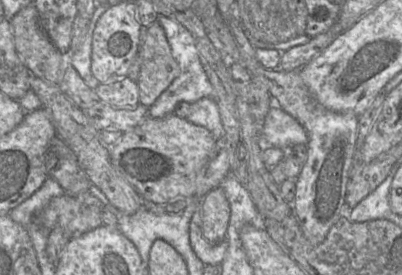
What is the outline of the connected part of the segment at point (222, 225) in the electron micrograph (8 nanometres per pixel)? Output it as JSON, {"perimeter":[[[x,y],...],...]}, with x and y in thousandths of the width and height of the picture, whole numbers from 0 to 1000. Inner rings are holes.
{"perimeter":[[[542,676],[493,727],[510,869],[520,884],[542,884],[562,869],[572,753],[552,684]]]}

